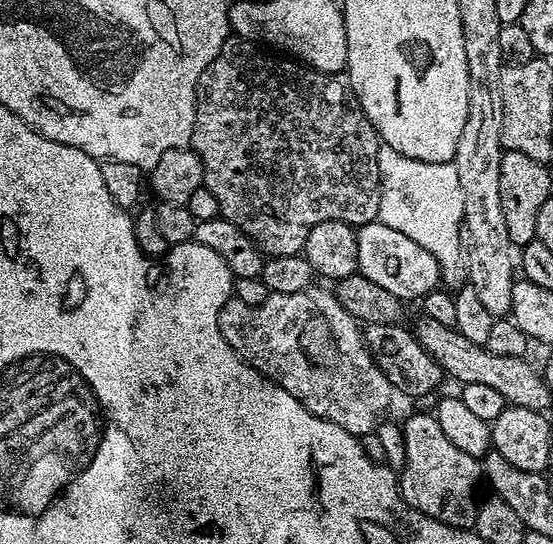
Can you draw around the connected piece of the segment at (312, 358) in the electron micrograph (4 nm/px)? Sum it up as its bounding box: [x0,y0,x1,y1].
[218,285,396,437]

